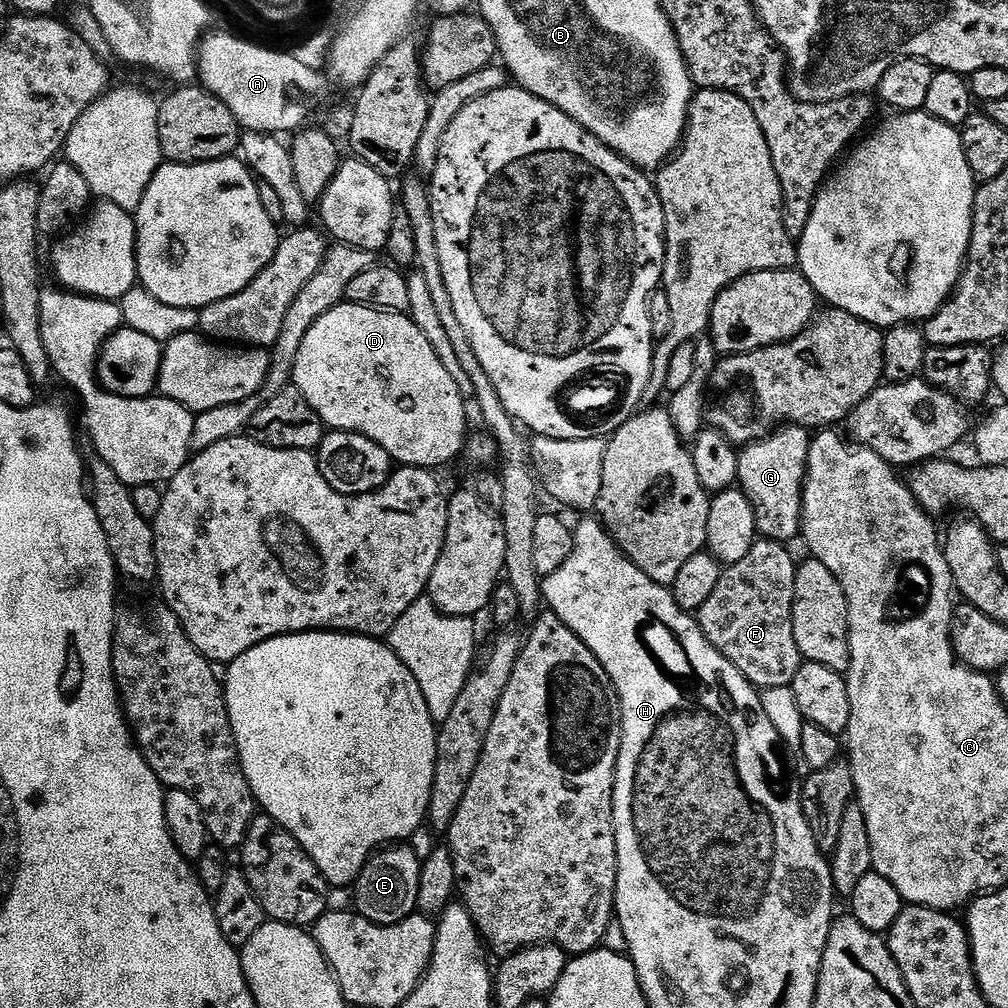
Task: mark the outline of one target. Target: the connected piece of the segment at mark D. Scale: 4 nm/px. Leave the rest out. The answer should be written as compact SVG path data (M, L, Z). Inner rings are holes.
M347 302L337 304L322 314L302 338L292 384L329 429L357 432L378 442L397 465L436 470L439 464L450 463L465 449L469 432L464 400L460 397L461 385L446 374L446 366L434 354L434 346L430 346L426 334L403 312L380 312Z

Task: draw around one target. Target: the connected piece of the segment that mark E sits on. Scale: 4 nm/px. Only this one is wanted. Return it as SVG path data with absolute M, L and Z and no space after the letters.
M388 846L367 857L364 863L359 865L355 881L350 888L351 903L355 911L365 916L371 924L397 924L407 916L413 915L414 897L416 886L420 882L421 867L421 861L416 859L416 855L408 846Z

